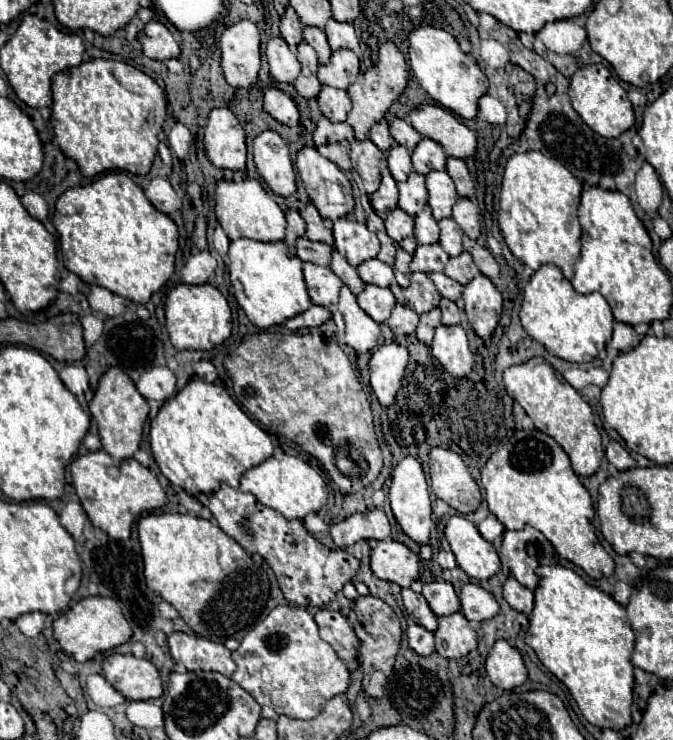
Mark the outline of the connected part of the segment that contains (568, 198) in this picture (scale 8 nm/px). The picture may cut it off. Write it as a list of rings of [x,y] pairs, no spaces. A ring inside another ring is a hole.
[[[535,150],[513,154],[505,164],[497,214],[501,234],[513,256],[533,270],[543,264],[555,264],[571,280],[581,254],[581,226],[577,220],[581,190],[583,184],[561,162]]]

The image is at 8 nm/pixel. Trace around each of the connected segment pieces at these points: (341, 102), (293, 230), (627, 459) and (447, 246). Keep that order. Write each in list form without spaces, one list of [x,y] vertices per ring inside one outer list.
[[[323,86],[321,94],[317,96],[321,114],[331,120],[331,122],[345,122],[349,108],[351,108],[351,100],[347,96],[345,90],[337,90],[331,86]]]
[[[289,210],[287,212],[287,236],[285,242],[289,246],[291,252],[295,252],[295,240],[305,236],[305,220],[301,218],[301,214],[297,210]]]
[[[611,440],[611,444],[607,446],[607,460],[617,468],[617,470],[629,470],[629,468],[635,468],[637,462],[631,458],[631,454],[615,440]]]
[[[445,218],[439,222],[439,230],[441,230],[439,244],[443,246],[443,250],[449,256],[459,256],[463,252],[463,248],[461,248],[463,232],[457,228],[457,222],[453,218]]]

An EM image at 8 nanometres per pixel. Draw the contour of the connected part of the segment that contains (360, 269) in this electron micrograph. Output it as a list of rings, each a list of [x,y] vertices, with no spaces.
[[[377,258],[359,264],[357,266],[357,274],[361,276],[361,280],[365,284],[375,284],[375,286],[383,286],[383,288],[387,288],[391,282],[395,282],[393,268],[387,266],[387,264],[383,264]]]

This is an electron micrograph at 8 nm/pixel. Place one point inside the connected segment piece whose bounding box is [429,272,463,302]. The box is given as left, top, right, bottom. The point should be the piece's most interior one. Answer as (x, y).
(448, 288)

